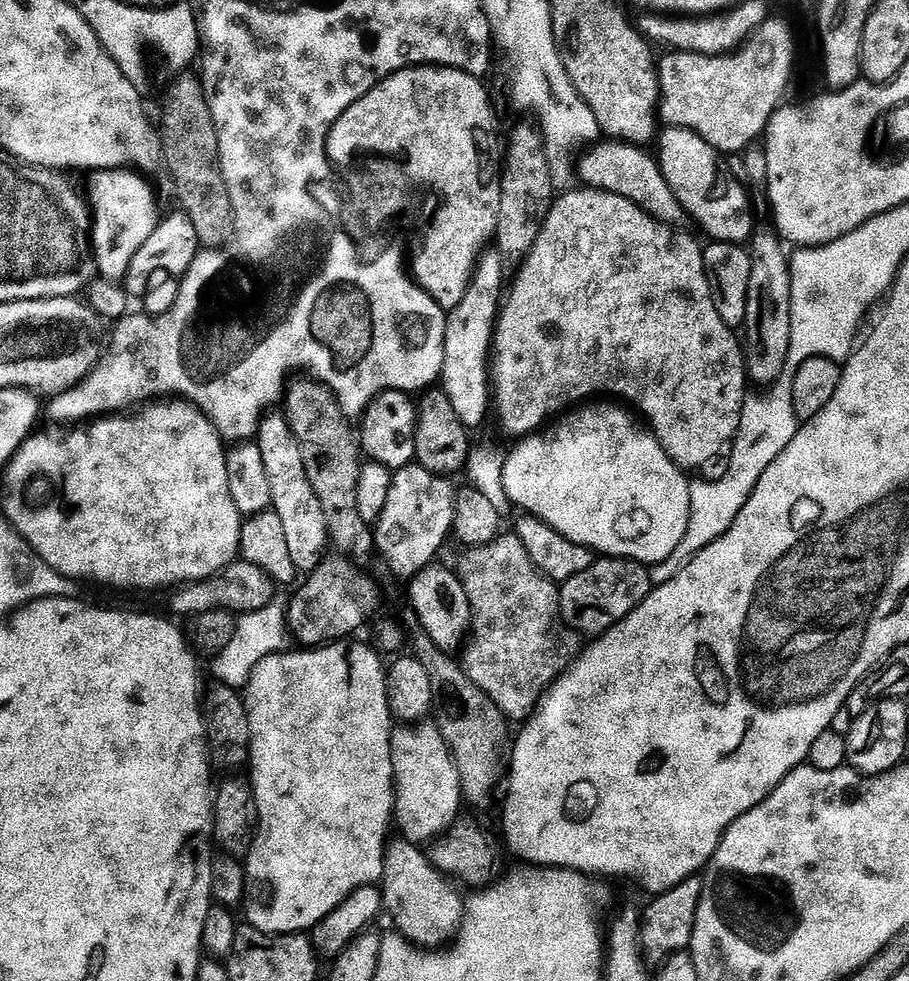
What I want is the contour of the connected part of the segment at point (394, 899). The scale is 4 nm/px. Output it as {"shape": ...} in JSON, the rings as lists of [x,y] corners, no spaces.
{"shape":[[[406,842],[399,843],[389,843],[384,853],[384,908],[392,915],[397,930],[406,939],[425,944],[428,948],[444,943],[447,945],[464,919],[465,901],[462,896],[460,900],[459,894],[451,888],[452,884],[432,867],[429,857],[419,847]]]}

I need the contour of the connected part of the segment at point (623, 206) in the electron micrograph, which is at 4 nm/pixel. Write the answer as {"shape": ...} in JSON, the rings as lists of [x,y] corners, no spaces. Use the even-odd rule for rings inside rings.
{"shape":[[[580,186],[577,192],[559,196],[551,201],[550,207],[543,213],[542,223],[531,241],[531,248],[521,259],[525,260],[521,262],[520,269],[512,280],[512,289],[508,288],[503,297],[502,307],[495,321],[490,361],[492,360],[492,392],[496,395],[496,416],[500,419],[501,430],[508,436],[529,437],[543,429],[551,416],[559,417],[573,406],[591,401],[591,396],[613,396],[613,401],[625,400],[626,403],[633,404],[648,419],[648,424],[652,427],[651,435],[659,451],[664,451],[678,467],[700,468],[703,464],[710,463],[720,451],[724,452],[729,447],[739,430],[741,413],[738,402],[720,404],[718,400],[718,404],[702,408],[700,398],[694,396],[700,394],[698,388],[702,386],[702,366],[706,368],[708,362],[716,362],[720,366],[720,348],[726,342],[725,329],[718,326],[714,319],[713,305],[710,303],[710,276],[706,271],[701,245],[696,245],[688,236],[676,236],[674,229],[647,216],[639,203],[619,197],[618,194]]]}

